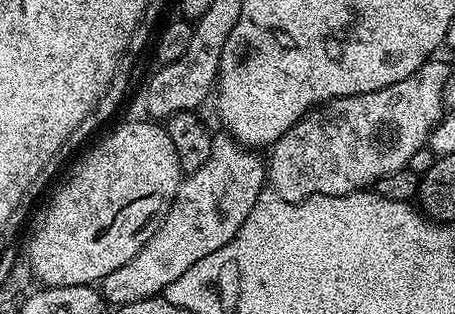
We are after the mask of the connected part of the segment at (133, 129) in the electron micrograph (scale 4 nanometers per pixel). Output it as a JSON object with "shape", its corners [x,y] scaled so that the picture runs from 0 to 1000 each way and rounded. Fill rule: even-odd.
{"shape":[[[314,379],[316,385],[281,385],[275,398],[264,398],[185,516],[176,525],[176,541],[134,596],[123,615],[123,631],[114,640],[114,656],[105,666],[105,682],[97,691],[97,707],[88,717],[88,732],[70,755],[70,771],[62,780],[59,841],[68,847],[73,885],[90,911],[112,914],[119,908],[198,908],[209,911],[229,892],[233,876],[242,876],[242,863],[259,863],[259,850],[268,850],[268,838],[286,838],[286,825],[295,825],[295,812],[303,812],[303,799],[312,799],[312,787],[338,748],[343,726],[352,720],[352,704],[371,666],[376,666],[387,611],[400,573],[396,548],[396,510],[391,506],[391,481],[382,481],[382,443],[374,443],[367,408],[358,395],[345,392],[334,379]]]}

